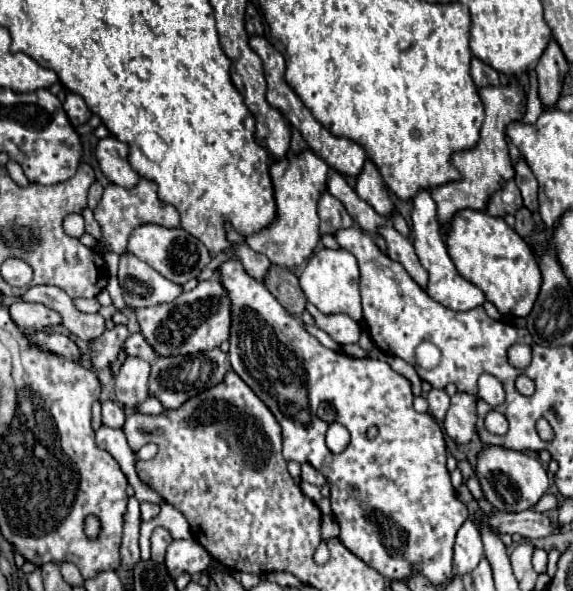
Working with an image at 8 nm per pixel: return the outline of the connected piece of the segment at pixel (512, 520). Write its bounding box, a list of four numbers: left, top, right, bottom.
[489,509,555,539]

